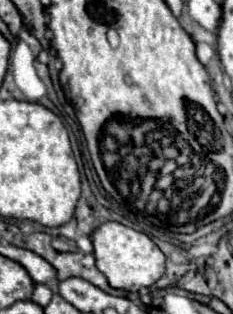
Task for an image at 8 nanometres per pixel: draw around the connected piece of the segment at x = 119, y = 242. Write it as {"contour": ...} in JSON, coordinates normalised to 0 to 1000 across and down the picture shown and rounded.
{"contour":[[[455,704],[386,748],[386,761],[403,780],[412,857],[455,876],[472,914],[489,920],[524,920],[549,933],[601,927],[609,914],[652,914],[704,876],[712,818],[618,742],[592,742],[498,704]]]}

